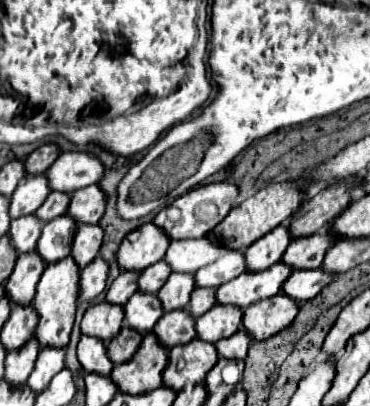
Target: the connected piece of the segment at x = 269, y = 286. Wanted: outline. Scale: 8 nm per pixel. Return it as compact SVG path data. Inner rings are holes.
M283 262L273 264L265 272L241 274L235 280L217 288L217 294L215 294L217 304L223 304L223 306L231 304L231 306L245 310L247 306L251 306L263 298L271 298L271 296L279 294L279 288L289 274L291 274L291 268L285 266Z

